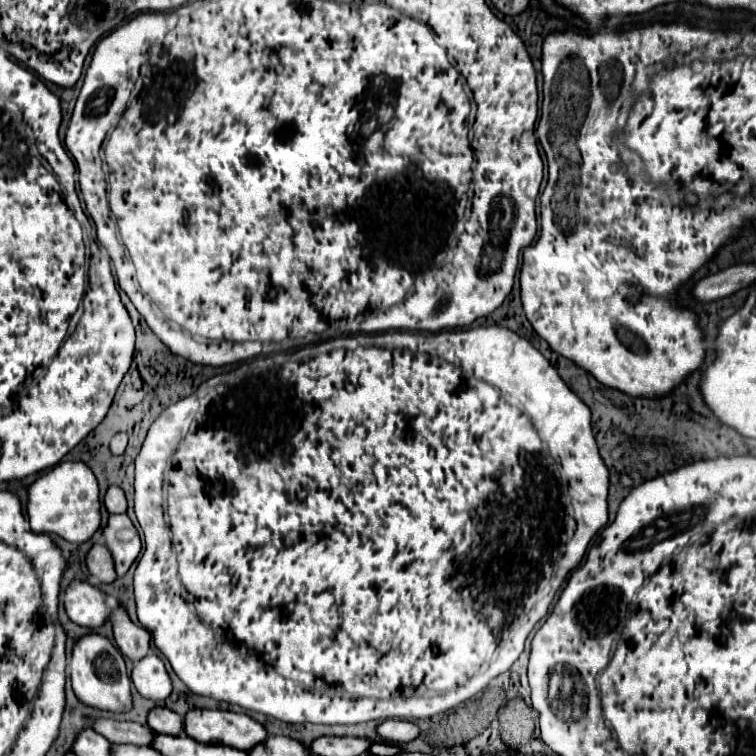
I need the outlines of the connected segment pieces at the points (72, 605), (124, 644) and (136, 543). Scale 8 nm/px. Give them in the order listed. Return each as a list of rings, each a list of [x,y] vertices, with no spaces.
[[[72,582],[62,594],[62,602],[70,620],[86,628],[100,628],[110,618],[106,594],[88,582]]]
[[[120,606],[114,608],[112,624],[116,646],[122,652],[122,656],[130,658],[132,662],[138,662],[150,652],[150,634],[144,628],[132,624],[124,608]]]
[[[126,514],[110,516],[108,526],[104,528],[104,536],[106,536],[106,546],[114,556],[116,572],[118,576],[124,576],[140,554],[142,548],[140,536]]]

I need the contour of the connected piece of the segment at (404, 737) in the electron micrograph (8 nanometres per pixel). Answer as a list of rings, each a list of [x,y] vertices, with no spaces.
[[[386,720],[378,726],[378,736],[392,744],[404,744],[420,734],[420,726],[406,720]]]

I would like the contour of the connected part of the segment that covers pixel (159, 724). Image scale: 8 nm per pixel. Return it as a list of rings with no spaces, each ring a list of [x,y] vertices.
[[[154,708],[148,714],[148,726],[158,734],[170,734],[170,736],[184,734],[184,718],[168,708]]]

